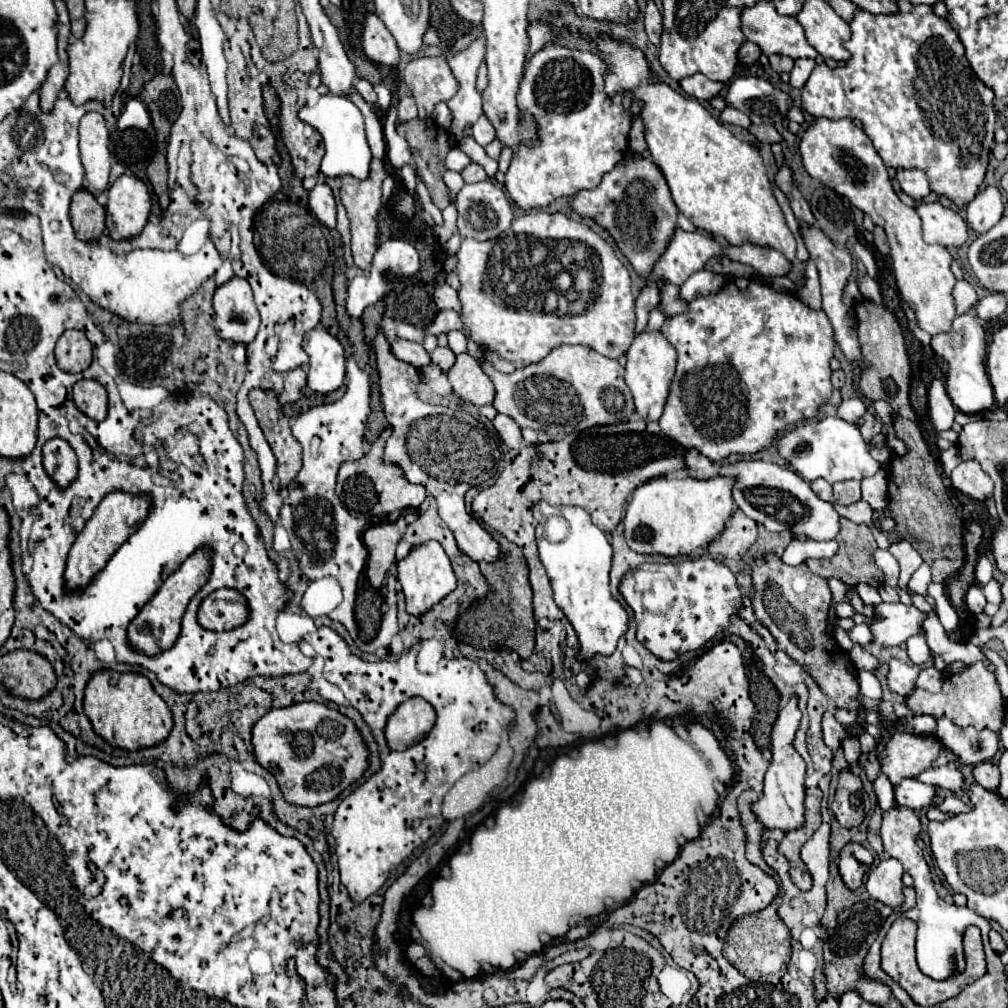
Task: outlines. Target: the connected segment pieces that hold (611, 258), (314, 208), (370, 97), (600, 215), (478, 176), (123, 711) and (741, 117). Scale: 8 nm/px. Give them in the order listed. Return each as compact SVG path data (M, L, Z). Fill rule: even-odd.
M527 212L515 218L505 234L489 242L463 238L457 252L457 276L461 282L457 294L463 330L449 332L449 348L455 354L467 350L469 334L469 340L481 344L489 354L497 352L503 360L517 366L541 362L553 348L563 344L589 346L607 358L619 360L627 354L635 338L635 298L631 294L631 278L625 264L587 224L575 222L561 212ZM565 242L585 242L601 260L597 300L587 312L573 316L557 316L555 312L537 310L535 306L535 288L551 286L557 292L567 292L573 286L571 272L563 268L561 252L565 252Z
M317 184L309 192L309 208L319 218L319 222L323 222L329 230L335 228L335 216L337 216L335 198L327 184Z
M359 78L359 82L355 84L355 90L369 102L369 104L375 104L375 100L377 100L377 96L375 96L375 92L373 92L373 86L367 82L367 80L363 80L363 78Z
M625 158L607 172L595 190L581 190L573 196L573 210L581 216L595 218L619 244L621 252L633 264L635 272L649 278L653 264L663 254L677 220L677 206L671 200L669 186L651 158Z
M475 162L471 166L467 166L461 174L463 174L463 180L465 182L481 182L481 180L487 180L489 178L483 167L475 164Z
M93 672L85 686L85 714L101 738L125 750L155 746L163 742L173 728L169 706L153 690L149 678L135 672Z
M725 108L721 112L721 122L735 124L735 126L741 126L741 128L749 128L751 126L749 116L747 114L741 114L741 110L733 110L733 108Z

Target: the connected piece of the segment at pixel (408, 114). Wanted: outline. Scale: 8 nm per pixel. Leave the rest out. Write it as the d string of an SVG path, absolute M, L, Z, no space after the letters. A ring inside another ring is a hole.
M407 96L407 98L401 98L399 100L399 120L401 122L409 122L417 116L417 104L413 102L413 96Z

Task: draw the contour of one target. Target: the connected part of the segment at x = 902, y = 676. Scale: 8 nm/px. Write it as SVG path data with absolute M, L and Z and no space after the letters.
M891 660L889 664L889 688L895 690L901 696L909 696L915 688L915 680L923 668L931 666L931 662L925 662L921 666L907 666L899 660Z

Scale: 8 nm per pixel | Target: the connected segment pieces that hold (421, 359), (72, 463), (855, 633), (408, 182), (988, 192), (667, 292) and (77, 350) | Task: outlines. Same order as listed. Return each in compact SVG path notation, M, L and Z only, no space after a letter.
M391 340L391 346L393 346L393 354L409 364L413 364L415 368L423 368L423 366L429 366L431 364L431 356L429 352L417 344L417 342L409 342L409 340Z
M51 438L45 442L43 466L47 474L63 488L77 478L77 454L63 438Z
M857 624L857 626L849 632L849 636L851 636L853 642L857 642L857 644L861 644L861 646L873 644L873 634L871 634L871 630L869 630L867 624Z
M405 164L401 170L399 170L403 182L405 182L405 188L409 192L415 192L415 170L411 168L411 164Z
M985 186L967 204L967 222L977 232L983 234L993 228L1003 216L1003 196L997 186Z
M663 286L663 292L661 292L661 302L659 306L665 310L667 316L673 316L677 312L685 312L687 310L687 302L683 302L679 296L677 296L677 286Z
M65 330L55 346L57 364L65 372L81 372L91 364L93 346L81 330Z

